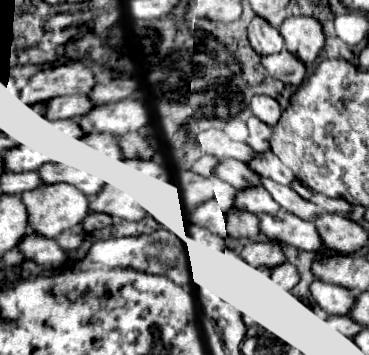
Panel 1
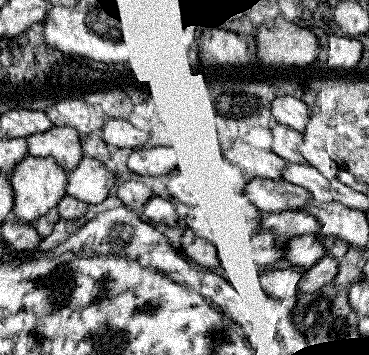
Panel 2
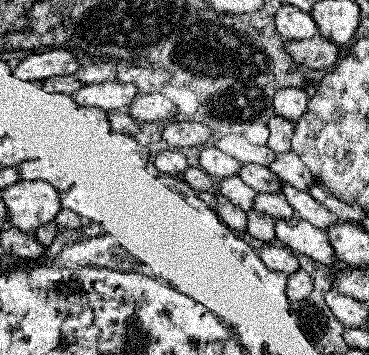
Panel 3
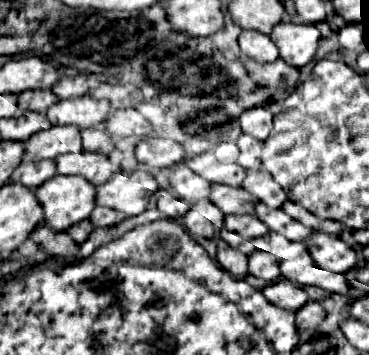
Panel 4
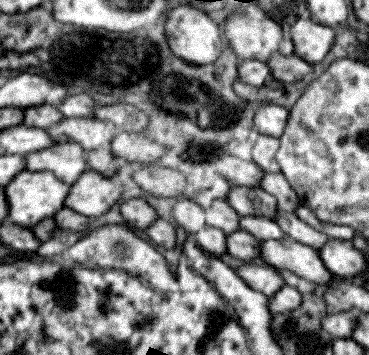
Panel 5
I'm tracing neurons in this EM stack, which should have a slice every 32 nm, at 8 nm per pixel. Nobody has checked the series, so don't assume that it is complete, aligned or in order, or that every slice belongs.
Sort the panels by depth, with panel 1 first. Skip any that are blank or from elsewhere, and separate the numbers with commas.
1, 3, 4, 2, 5

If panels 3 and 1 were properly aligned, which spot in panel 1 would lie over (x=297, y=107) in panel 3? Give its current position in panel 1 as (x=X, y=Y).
(x=272, y=114)

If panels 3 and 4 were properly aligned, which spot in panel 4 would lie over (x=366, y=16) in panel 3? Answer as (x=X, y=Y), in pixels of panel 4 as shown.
(x=328, y=41)

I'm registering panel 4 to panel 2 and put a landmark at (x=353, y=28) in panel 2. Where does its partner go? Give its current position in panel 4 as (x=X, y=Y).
(x=309, y=16)

